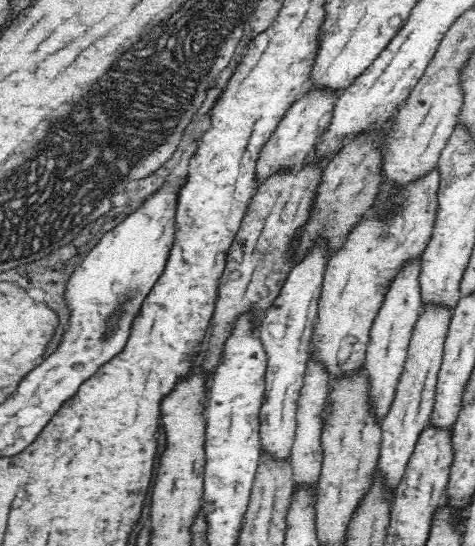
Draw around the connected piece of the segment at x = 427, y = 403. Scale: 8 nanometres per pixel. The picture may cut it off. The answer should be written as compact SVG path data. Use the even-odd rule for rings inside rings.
M437 303L423 305L411 333L407 358L394 399L390 409L381 419L382 443L377 467L386 476L386 484L394 489L402 479L406 462L413 453L418 436L430 424L436 399L436 383L452 315L453 309L450 306L437 305Z

